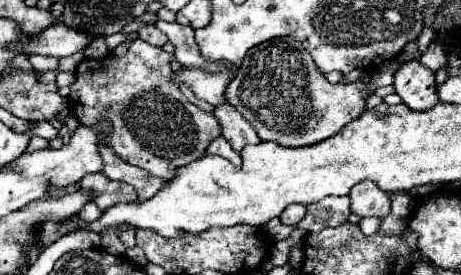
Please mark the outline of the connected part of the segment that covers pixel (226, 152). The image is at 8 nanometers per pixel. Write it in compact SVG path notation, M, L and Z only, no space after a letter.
M222 136L216 138L216 140L208 146L208 154L216 154L216 156L222 156L222 158L226 158L226 160L232 160L234 166L240 166L240 162L242 162L240 154L236 154L236 152L232 150L232 146L230 146Z

